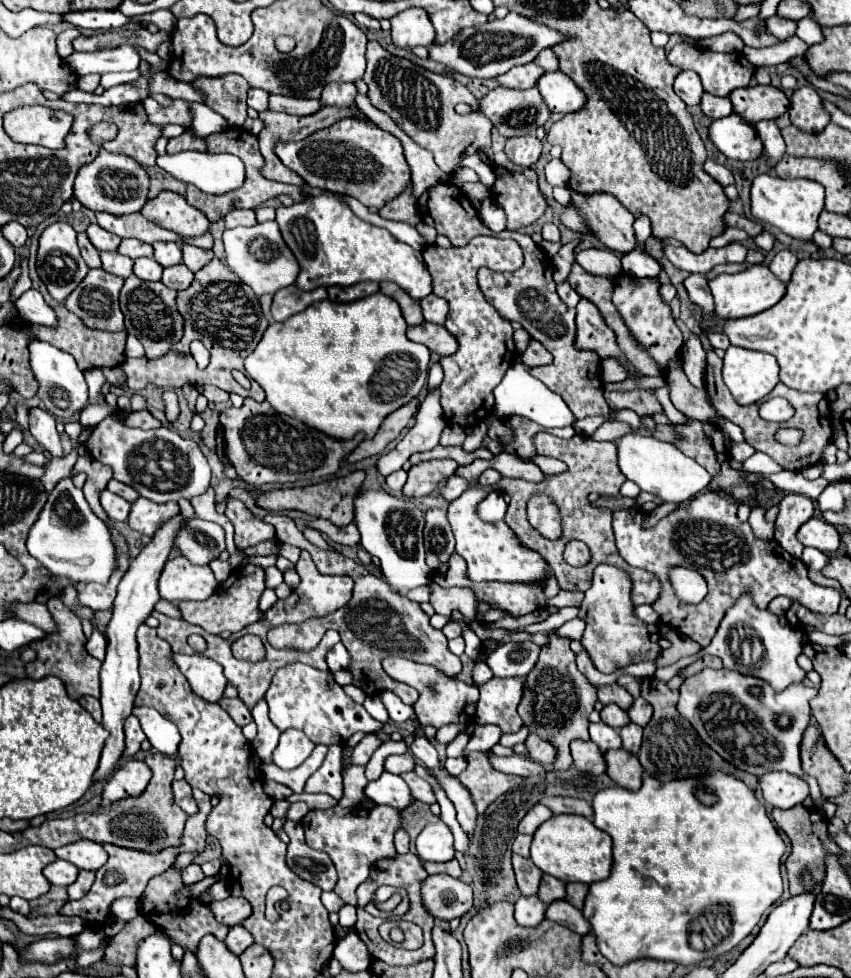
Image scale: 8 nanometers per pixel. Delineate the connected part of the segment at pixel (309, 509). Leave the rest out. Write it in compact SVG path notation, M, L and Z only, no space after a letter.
M354 471L346 477L340 479L332 479L326 483L318 483L318 485L308 485L302 489L274 489L264 493L256 503L268 511L282 511L282 509L298 509L304 511L312 517L320 517L320 519L328 519L338 527L344 527L348 523L354 521L354 497L358 497L358 493L362 491L366 473L364 471Z

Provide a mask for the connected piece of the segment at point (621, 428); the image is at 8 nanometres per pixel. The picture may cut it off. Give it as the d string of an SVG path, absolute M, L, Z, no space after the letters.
M602 423L592 439L594 441L616 441L618 437L622 437L622 433L632 433L632 427L626 423Z

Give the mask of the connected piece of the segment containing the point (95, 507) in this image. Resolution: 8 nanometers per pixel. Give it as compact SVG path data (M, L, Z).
M79 456L78 461L74 465L74 471L76 473L82 473L82 471L86 473L88 479L86 479L86 483L82 487L82 491L86 495L86 501L90 503L92 511L108 525L108 517L103 508L100 507L98 497L106 489L106 483L112 479L112 469L106 467L106 465L102 465L102 463L98 463L98 461L90 456Z

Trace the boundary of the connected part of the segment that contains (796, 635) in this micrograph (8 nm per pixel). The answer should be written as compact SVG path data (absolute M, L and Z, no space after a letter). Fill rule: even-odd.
M748 595L740 597L736 601L736 605L732 609L726 611L726 617L722 619L720 627L718 627L718 633L714 635L712 643L704 649L706 653L710 655L716 655L724 661L724 667L726 669L734 669L734 671L740 671L740 673L746 673L746 675L756 675L760 679L764 679L766 683L772 685L772 689L776 691L782 691L786 689L788 685L794 685L794 683L802 683L806 679L806 671L798 665L798 655L802 653L802 647L804 647L804 633L794 629L794 627L786 627L786 625L780 625L778 617L774 613L770 613L768 609L766 611L760 611L754 607L752 599ZM742 631L744 633L754 633L762 645L764 645L764 655L762 655L762 663L760 667L744 667L740 663L740 637L742 637Z

